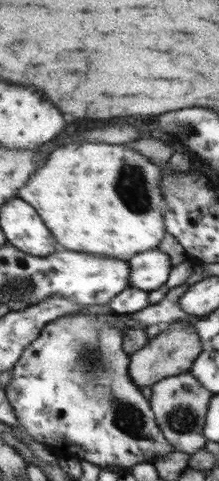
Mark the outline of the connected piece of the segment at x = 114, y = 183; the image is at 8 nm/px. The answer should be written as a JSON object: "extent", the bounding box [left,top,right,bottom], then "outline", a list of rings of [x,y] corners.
{"extent":[19,140,167,261],"outline":[[[84,140],[84,142],[76,142],[76,144],[68,144],[68,146],[58,148],[56,152],[52,152],[48,156],[45,163],[42,163],[41,166],[42,168],[37,168],[35,175],[31,176],[31,179],[19,192],[19,197],[37,209],[38,214],[45,221],[49,230],[53,232],[61,248],[74,250],[75,252],[84,252],[94,256],[106,256],[106,258],[130,261],[134,256],[142,252],[155,250],[156,246],[162,244],[167,231],[166,224],[164,224],[164,214],[162,214],[164,213],[166,202],[164,202],[164,196],[162,196],[162,190],[160,190],[162,180],[161,168],[156,166],[148,156],[144,156],[142,152],[133,150],[128,144],[108,144],[106,141]]]}

